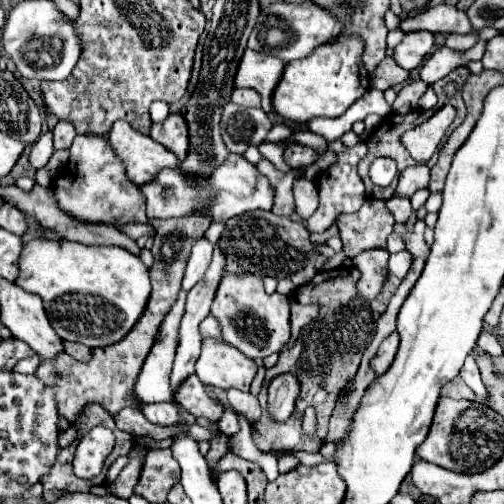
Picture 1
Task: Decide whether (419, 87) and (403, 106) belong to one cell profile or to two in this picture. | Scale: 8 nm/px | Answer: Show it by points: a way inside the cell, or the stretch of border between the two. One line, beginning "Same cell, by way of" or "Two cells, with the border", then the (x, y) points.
Same cell, by way of (405, 102)

